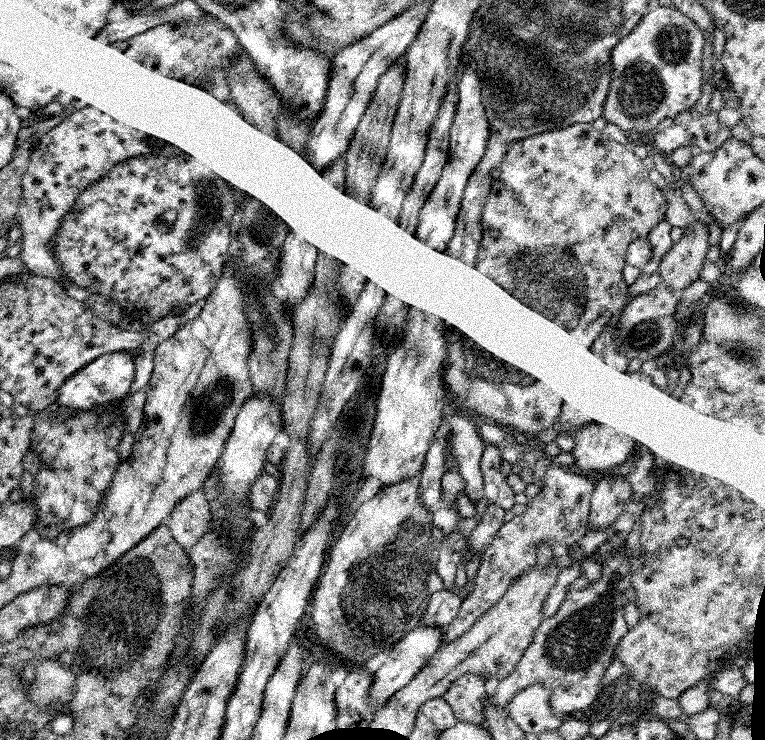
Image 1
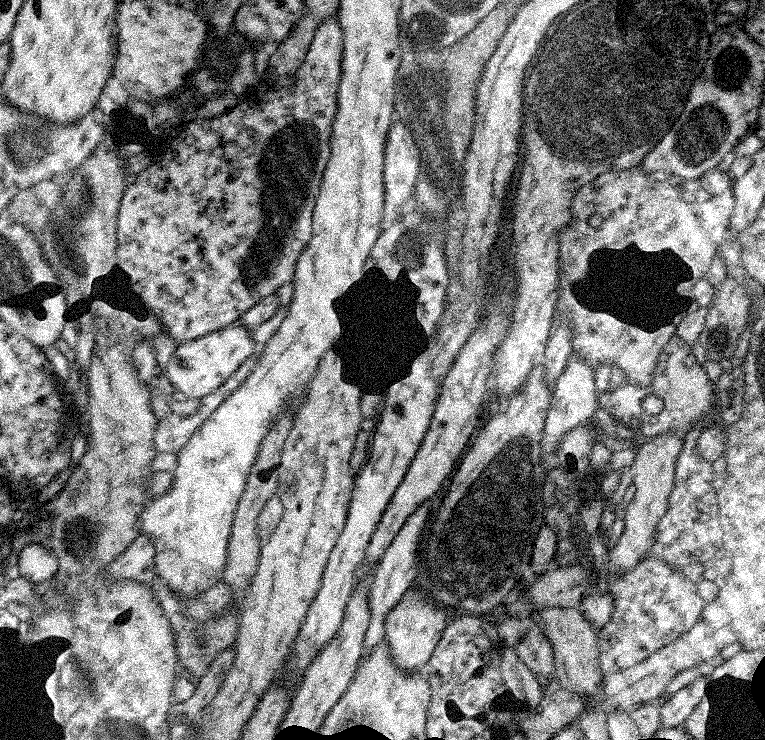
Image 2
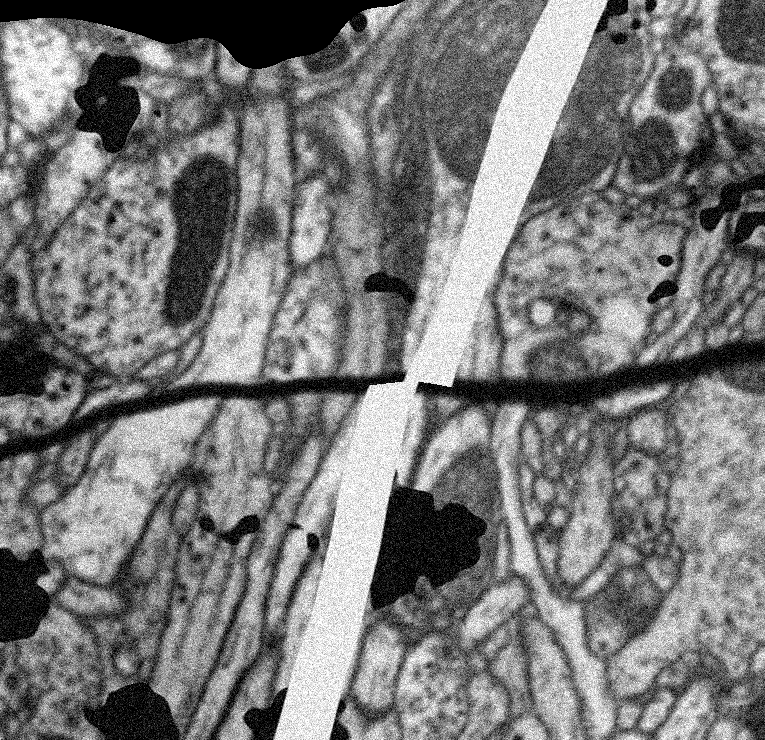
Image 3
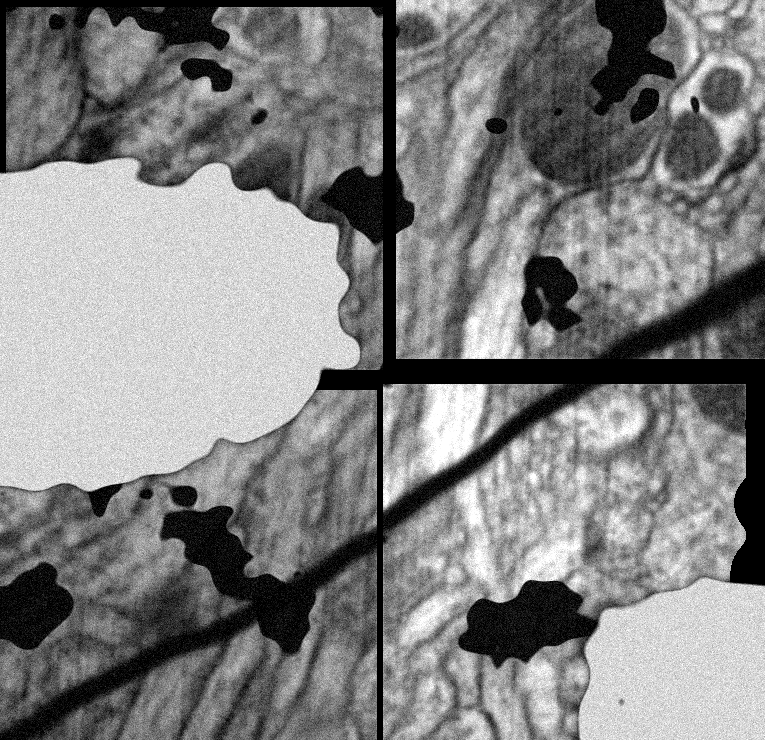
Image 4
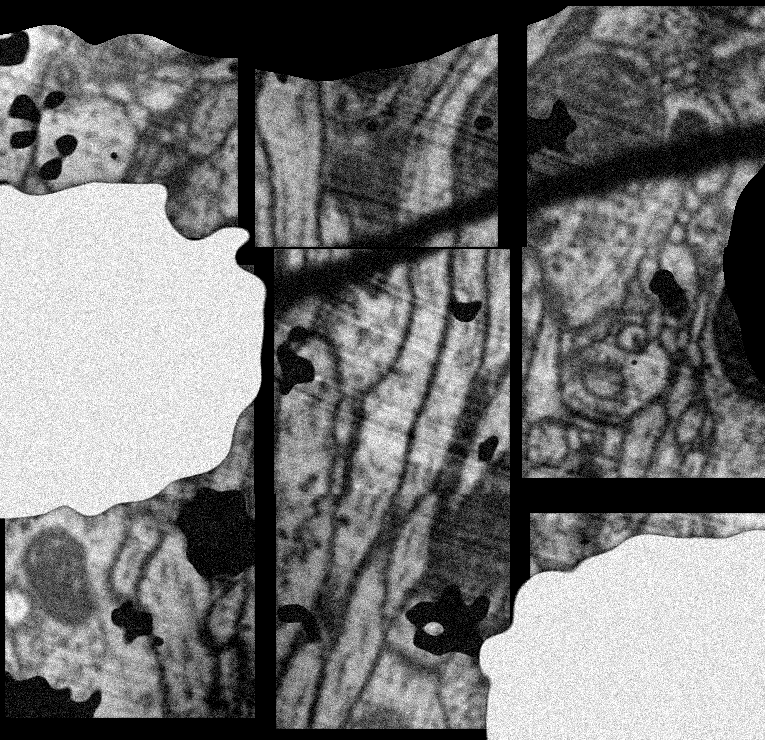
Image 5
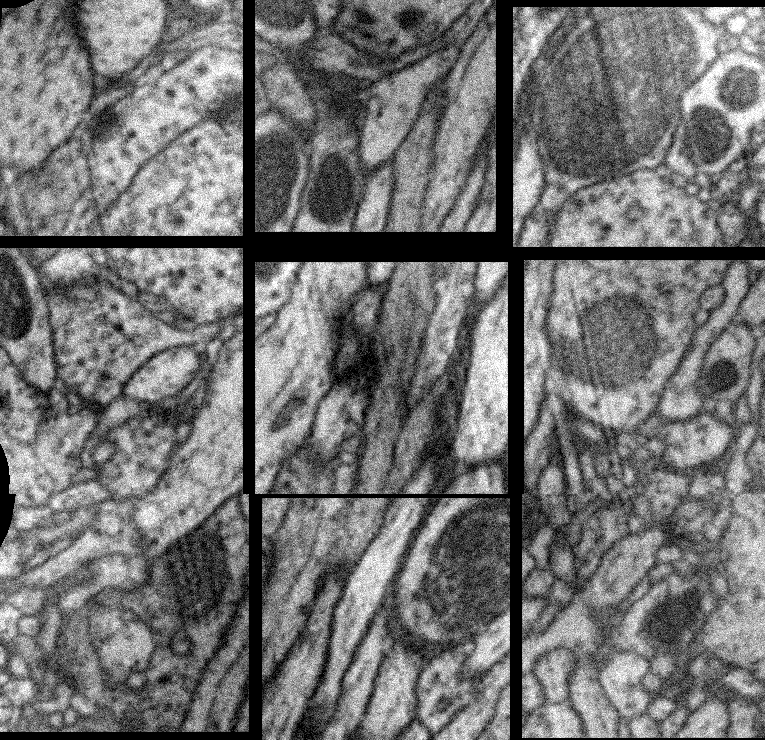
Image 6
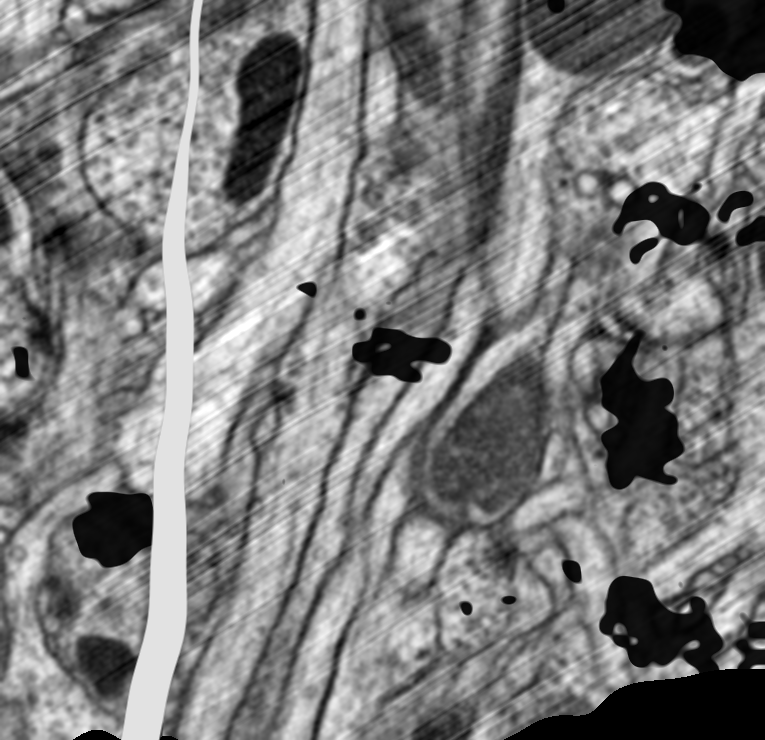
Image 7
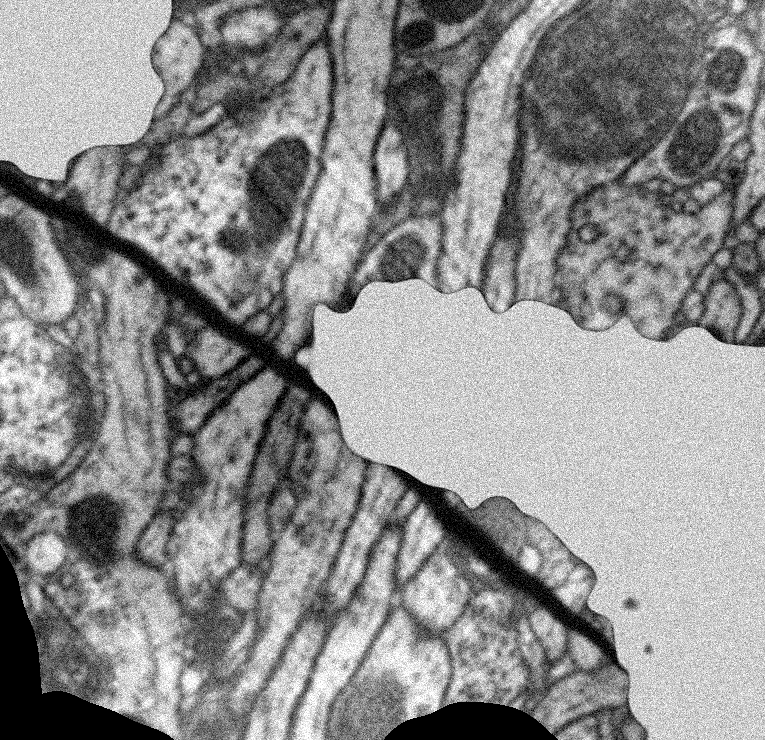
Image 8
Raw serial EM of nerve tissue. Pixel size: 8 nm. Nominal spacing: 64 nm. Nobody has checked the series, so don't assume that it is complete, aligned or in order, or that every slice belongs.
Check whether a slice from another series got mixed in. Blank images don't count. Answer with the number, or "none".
none

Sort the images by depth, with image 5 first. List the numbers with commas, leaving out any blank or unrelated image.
5, 8, 2, 7, 3, 4, 6, 1

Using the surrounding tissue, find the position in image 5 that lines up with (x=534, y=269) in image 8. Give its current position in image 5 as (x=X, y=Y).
(x=499, y=274)

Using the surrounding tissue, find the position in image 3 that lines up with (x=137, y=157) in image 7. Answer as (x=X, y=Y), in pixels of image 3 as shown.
(x=90, y=290)

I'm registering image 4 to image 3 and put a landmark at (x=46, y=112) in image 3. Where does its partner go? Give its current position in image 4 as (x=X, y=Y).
(x=124, y=88)

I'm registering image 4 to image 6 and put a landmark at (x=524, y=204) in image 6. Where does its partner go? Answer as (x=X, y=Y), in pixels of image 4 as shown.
(x=508, y=206)

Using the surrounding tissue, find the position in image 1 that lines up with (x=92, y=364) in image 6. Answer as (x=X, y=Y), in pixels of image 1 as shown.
(x=35, y=369)

